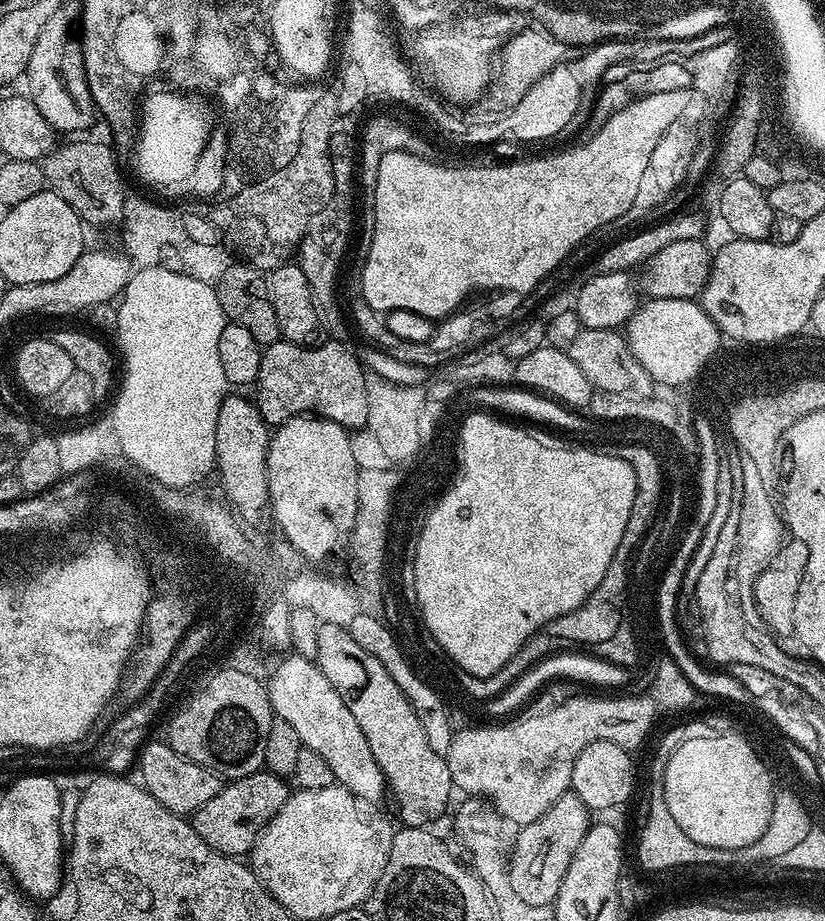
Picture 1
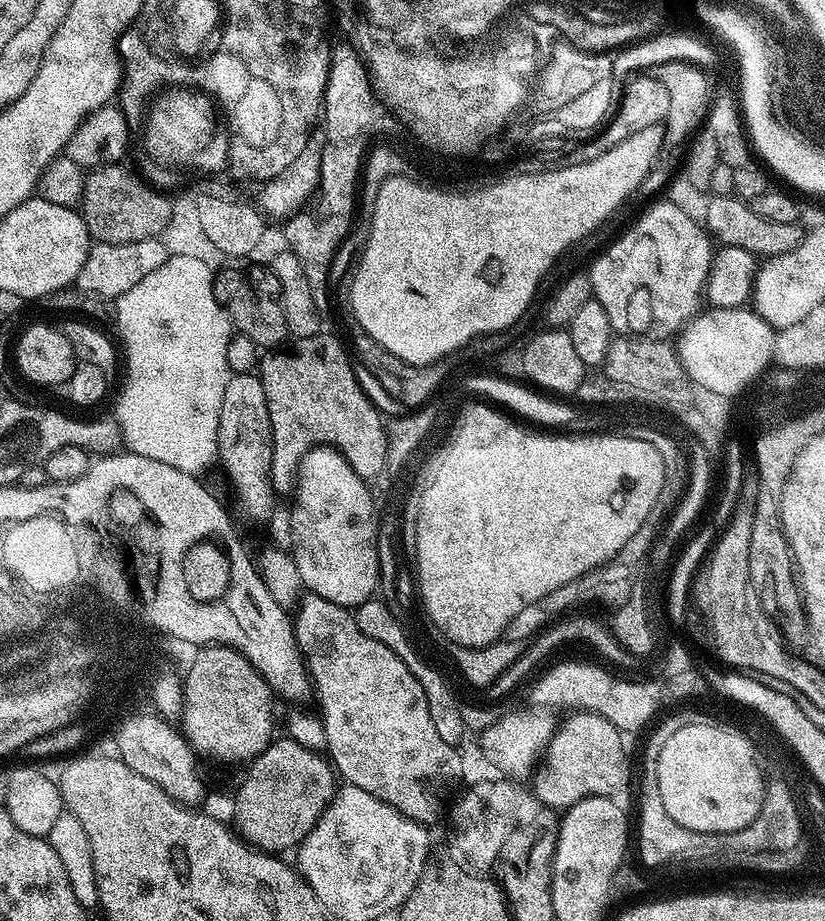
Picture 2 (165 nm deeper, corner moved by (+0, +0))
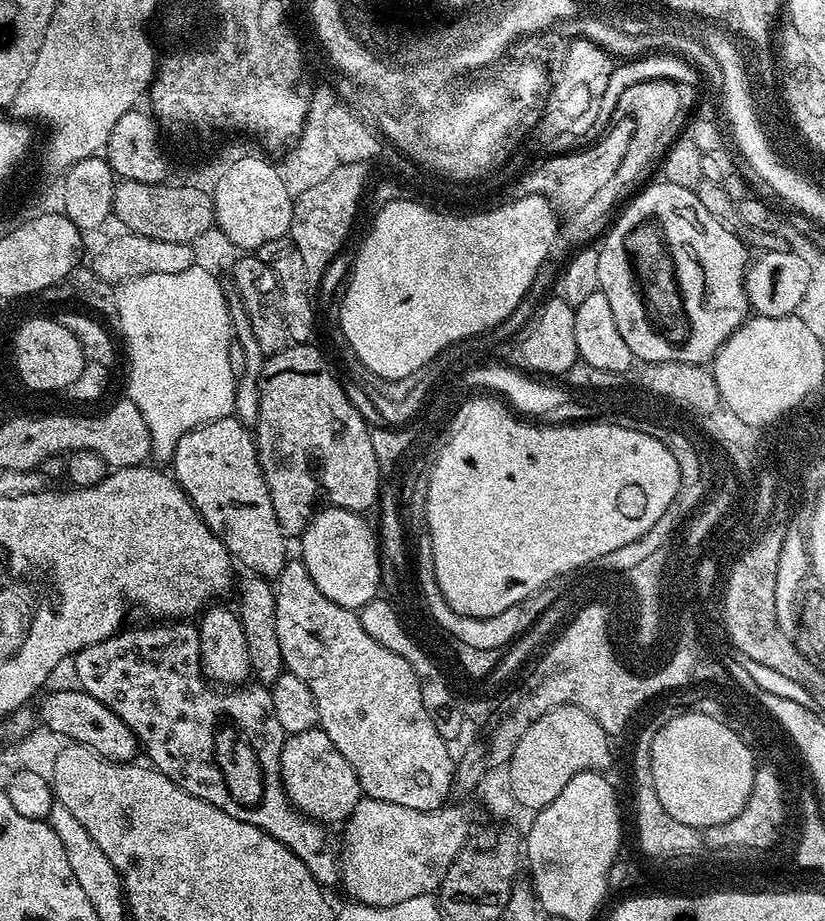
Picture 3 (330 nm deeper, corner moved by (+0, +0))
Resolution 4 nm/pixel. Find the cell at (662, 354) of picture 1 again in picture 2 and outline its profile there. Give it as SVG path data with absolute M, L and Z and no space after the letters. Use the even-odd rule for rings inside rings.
M748 306L709 307L707 311L701 311L684 325L674 348L685 374L692 382L701 384L706 390L736 398L755 376L762 375L764 369L772 364L768 359L768 350L770 334L774 329Z

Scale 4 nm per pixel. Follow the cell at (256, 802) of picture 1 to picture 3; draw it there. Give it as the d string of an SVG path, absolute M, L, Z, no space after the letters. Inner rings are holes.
M319 726L291 733L285 739L280 755L280 778L284 792L297 812L325 826L343 825L362 799L358 774L342 758L338 746L326 738Z

